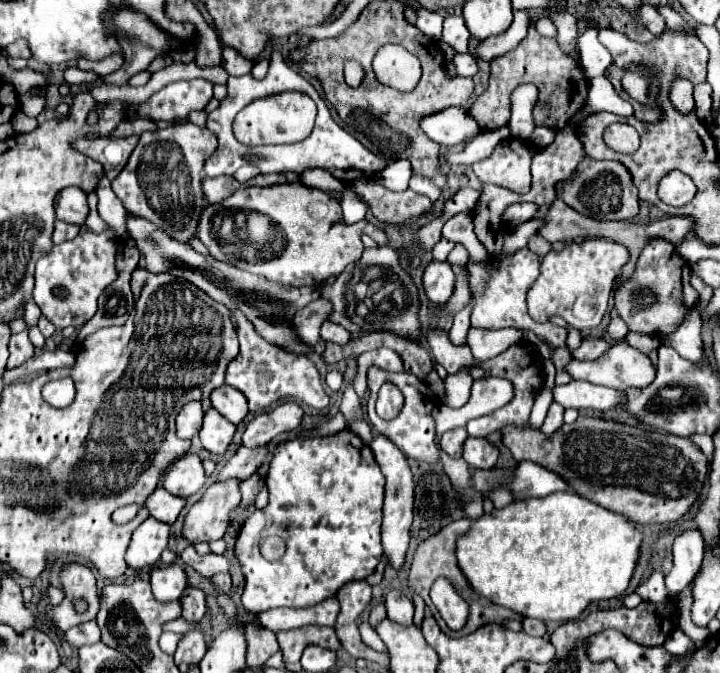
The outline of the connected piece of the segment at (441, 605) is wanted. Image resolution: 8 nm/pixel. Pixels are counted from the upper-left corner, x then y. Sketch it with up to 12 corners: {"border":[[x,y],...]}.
{"border":[[446,577],[430,591],[442,619],[452,631],[466,625],[468,603]]}

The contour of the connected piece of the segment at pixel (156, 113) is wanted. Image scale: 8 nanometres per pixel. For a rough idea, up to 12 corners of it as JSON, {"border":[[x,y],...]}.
{"border":[[206,79],[176,81],[136,107],[136,117],[172,121],[212,99]]}

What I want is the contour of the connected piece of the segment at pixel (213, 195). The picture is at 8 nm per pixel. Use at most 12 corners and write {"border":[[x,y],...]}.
{"border":[[226,175],[202,179],[208,203],[230,197],[242,185]]}

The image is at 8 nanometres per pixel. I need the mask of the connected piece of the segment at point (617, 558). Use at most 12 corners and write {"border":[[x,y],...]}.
{"border":[[574,491],[458,539],[470,585],[542,621],[624,595],[636,523]]}

